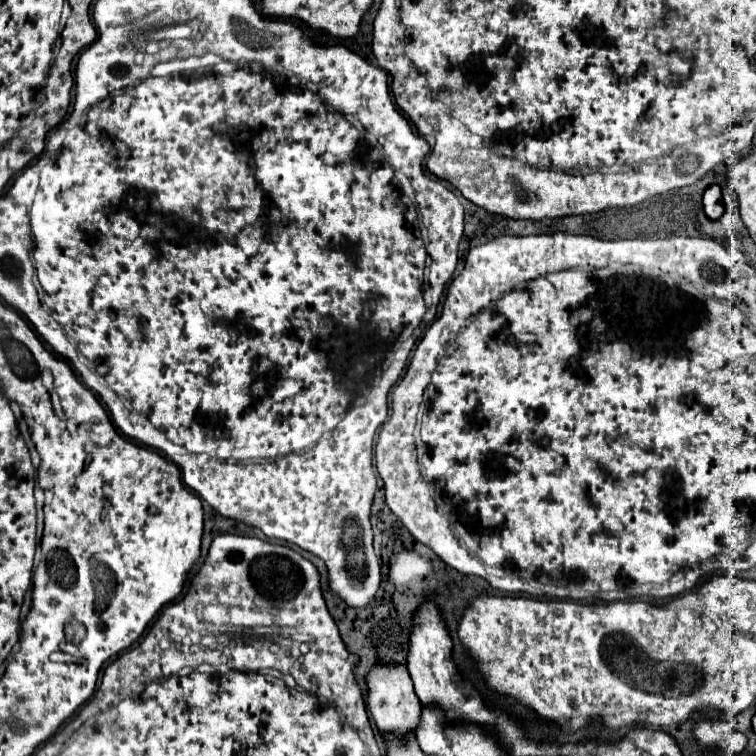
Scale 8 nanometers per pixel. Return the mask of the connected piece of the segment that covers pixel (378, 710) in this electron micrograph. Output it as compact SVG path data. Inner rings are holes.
M377 670L377 674L369 674L367 686L367 704L381 736L393 734L395 738L405 738L409 732L417 730L421 722L421 702L417 702L417 694L413 690L413 682L407 670Z

